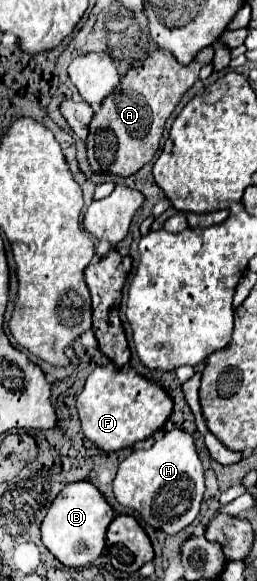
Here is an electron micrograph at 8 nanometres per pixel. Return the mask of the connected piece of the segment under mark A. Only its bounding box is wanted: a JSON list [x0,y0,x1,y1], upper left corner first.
[86,46,212,176]

